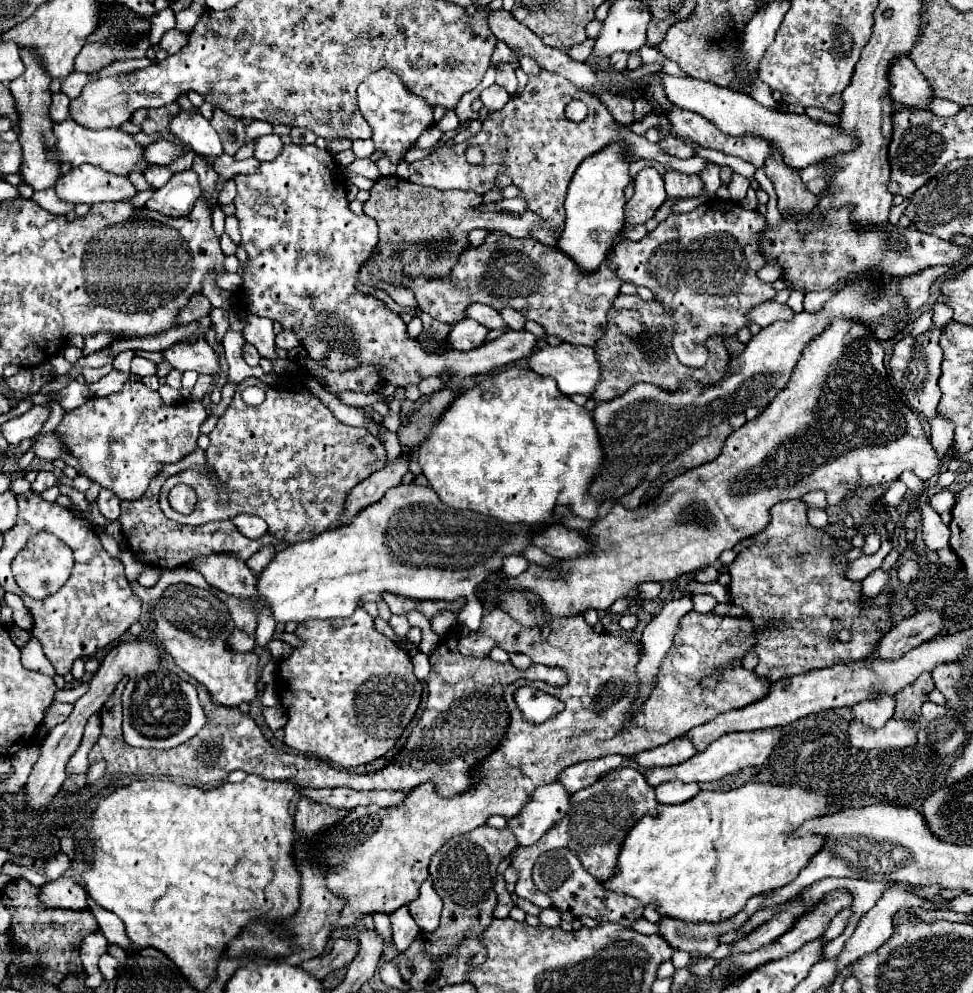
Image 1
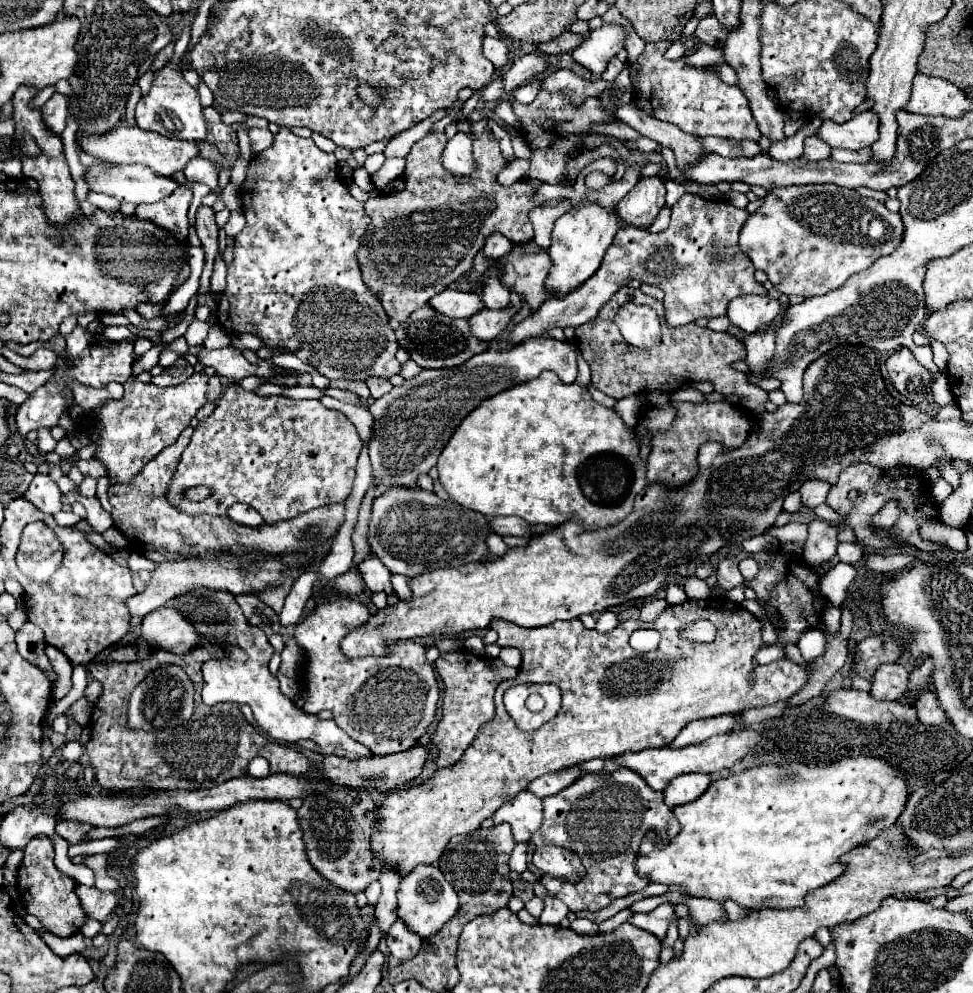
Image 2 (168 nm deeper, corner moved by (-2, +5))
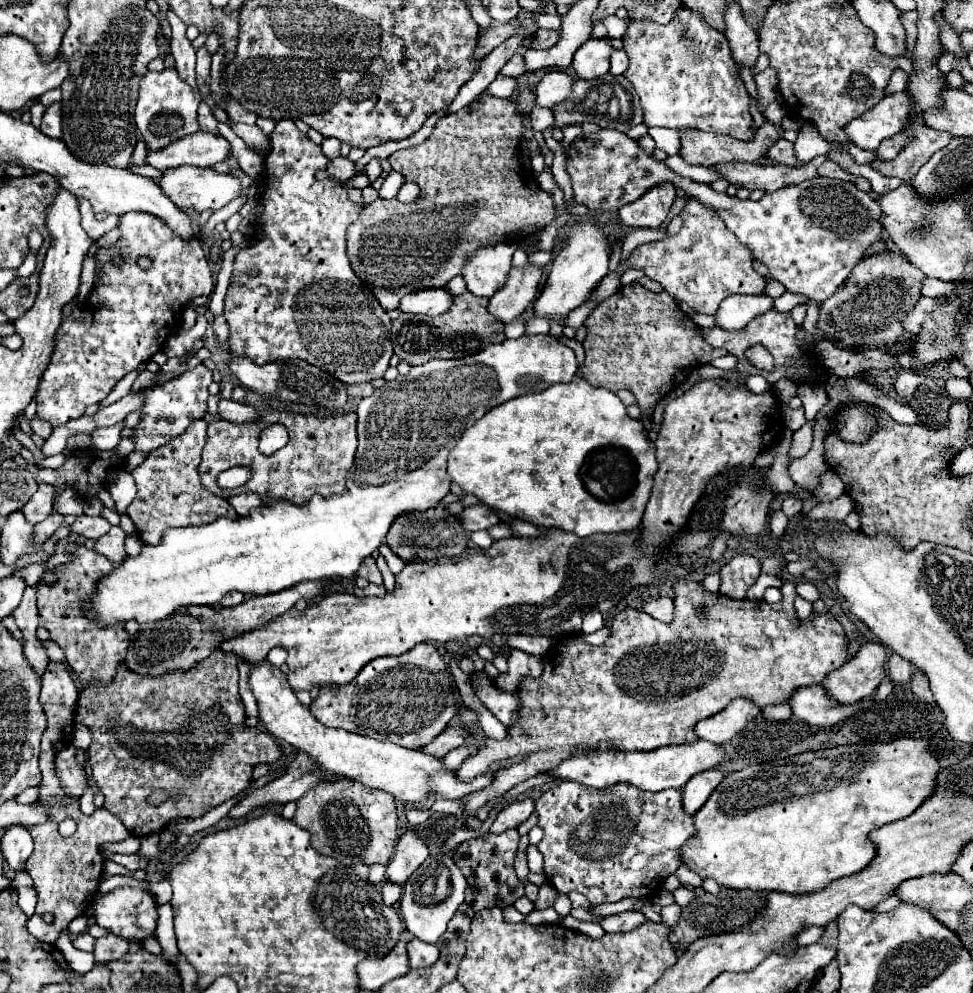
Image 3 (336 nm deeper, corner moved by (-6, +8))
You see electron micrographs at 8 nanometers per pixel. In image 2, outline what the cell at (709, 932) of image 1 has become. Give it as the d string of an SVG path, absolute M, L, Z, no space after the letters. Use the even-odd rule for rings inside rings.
M664 902L664 904L656 906L652 912L634 914L630 918L630 924L636 924L638 928L642 928L646 932L652 932L654 936L658 936L662 940L666 936L668 926L670 926L672 920L680 920L678 914L676 914L676 910L674 910L674 904Z

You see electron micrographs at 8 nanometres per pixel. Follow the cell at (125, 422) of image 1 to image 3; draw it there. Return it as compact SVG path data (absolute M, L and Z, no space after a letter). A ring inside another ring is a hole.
M198 365L190 371L174 377L166 385L148 389L146 405L140 409L142 421L134 427L134 435L132 435L132 439L136 443L136 451L150 453L156 447L168 443L170 439L182 435L192 421L202 419L206 415L206 399L210 395L208 393L210 383L212 383L212 371L206 365Z

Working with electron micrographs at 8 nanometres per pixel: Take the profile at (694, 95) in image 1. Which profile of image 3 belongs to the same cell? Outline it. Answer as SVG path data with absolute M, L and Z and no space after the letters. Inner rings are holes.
M894 93L884 97L874 109L846 125L850 141L860 149L878 149L878 145L900 133L910 117L912 99L908 93Z

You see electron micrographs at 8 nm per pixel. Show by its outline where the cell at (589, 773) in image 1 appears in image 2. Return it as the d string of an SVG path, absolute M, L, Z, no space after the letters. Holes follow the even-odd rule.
M576 764L576 766L570 766L570 768L564 768L564 770L558 770L558 772L552 772L552 774L546 774L546 776L532 780L528 790L538 794L540 798L546 798L550 794L558 794L562 788L568 788L582 774L584 772L582 772L580 764Z

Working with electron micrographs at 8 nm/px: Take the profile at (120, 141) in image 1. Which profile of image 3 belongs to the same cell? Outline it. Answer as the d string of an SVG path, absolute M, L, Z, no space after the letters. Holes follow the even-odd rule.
M198 131L170 143L166 149L150 151L146 163L156 169L176 169L182 165L210 167L230 155L230 143L222 135Z

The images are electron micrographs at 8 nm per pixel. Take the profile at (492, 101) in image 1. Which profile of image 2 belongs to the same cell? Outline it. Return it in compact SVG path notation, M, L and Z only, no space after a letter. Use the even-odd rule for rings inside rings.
M526 54L522 58L516 58L514 64L502 72L502 82L504 94L512 94L518 86L522 86L524 82L528 82L532 76L540 74L544 68L548 66L546 56L538 56L538 54Z

